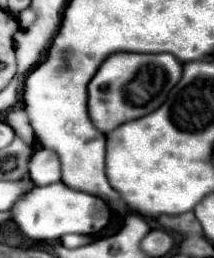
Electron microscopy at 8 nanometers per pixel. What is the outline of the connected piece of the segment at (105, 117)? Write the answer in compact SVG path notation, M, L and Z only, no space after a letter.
M114 53L100 65L88 83L88 115L98 131L110 133L126 121L134 121L156 111L166 101L170 89L180 81L180 77L182 65L170 53Z

